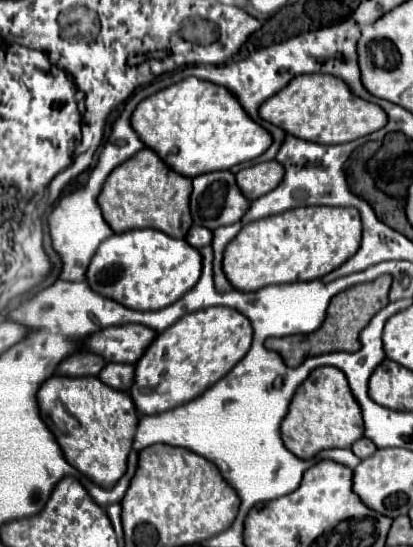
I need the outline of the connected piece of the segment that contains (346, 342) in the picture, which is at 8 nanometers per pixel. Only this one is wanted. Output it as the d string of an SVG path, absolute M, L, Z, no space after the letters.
M383 274L373 282L367 284L357 284L341 294L337 294L327 310L327 318L323 322L323 326L307 336L299 334L299 336L285 336L285 338L267 338L265 340L265 348L275 350L277 354L281 354L283 362L291 368L299 366L307 356L317 356L317 354L325 354L325 352L355 352L361 348L359 344L359 332L369 324L369 320L389 304L389 288L391 288L391 274Z

